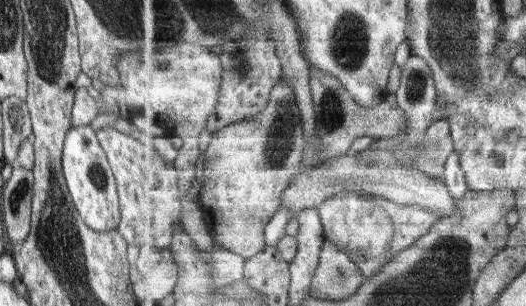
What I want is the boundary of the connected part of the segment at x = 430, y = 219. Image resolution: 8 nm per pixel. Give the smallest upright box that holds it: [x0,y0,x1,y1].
[379,198,440,256]

